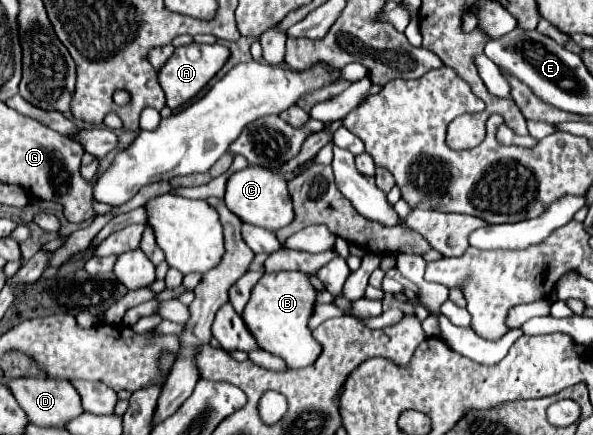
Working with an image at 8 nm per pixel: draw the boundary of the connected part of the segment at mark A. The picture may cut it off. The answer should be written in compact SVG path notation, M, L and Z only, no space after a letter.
M191 43L191 45L175 49L175 53L169 57L163 69L159 69L159 83L165 91L167 107L177 109L179 105L193 99L217 75L217 71L229 61L229 57L231 57L231 51L221 43L213 43L213 45Z

